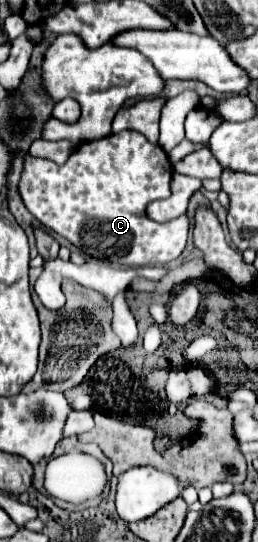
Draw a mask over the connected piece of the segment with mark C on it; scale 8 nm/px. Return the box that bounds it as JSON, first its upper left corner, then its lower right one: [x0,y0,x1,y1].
[18,130,190,268]

